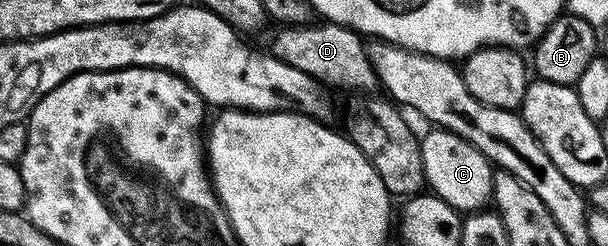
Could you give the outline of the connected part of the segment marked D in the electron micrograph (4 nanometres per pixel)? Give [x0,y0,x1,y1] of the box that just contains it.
[271,22,379,90]

